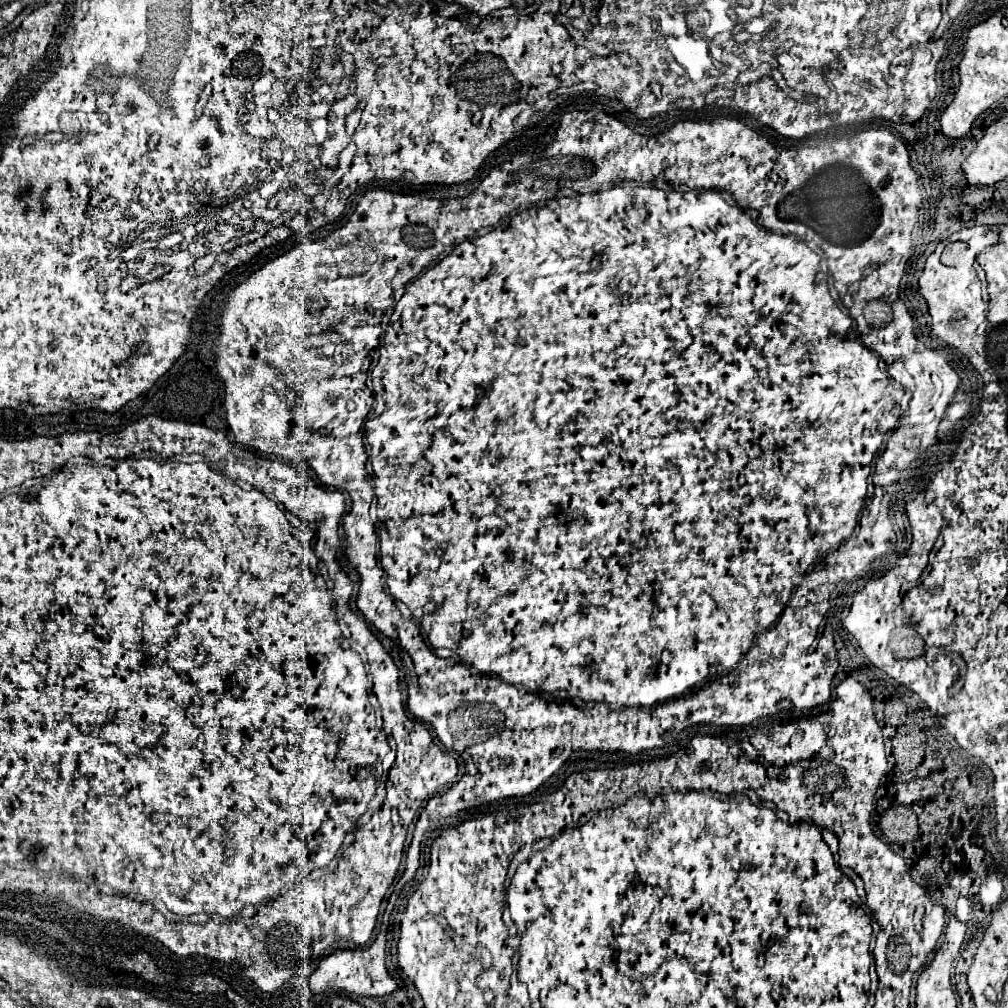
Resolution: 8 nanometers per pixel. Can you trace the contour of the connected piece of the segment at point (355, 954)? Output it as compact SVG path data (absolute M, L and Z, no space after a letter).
M385 929L377 935L377 939L363 949L337 949L321 963L311 975L311 989L313 993L327 993L331 989L351 995L351 997L383 997L399 989L399 983L389 975L389 969L385 965Z

